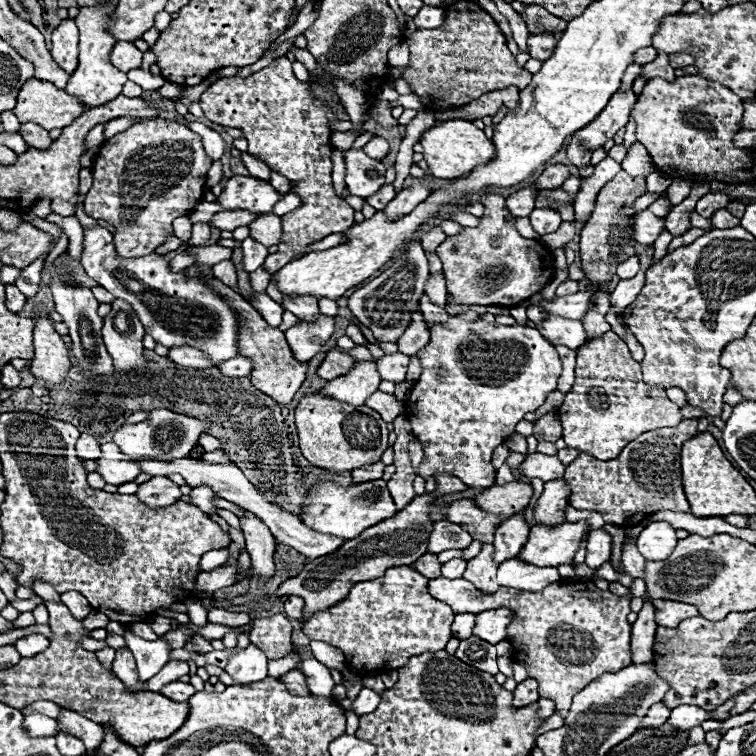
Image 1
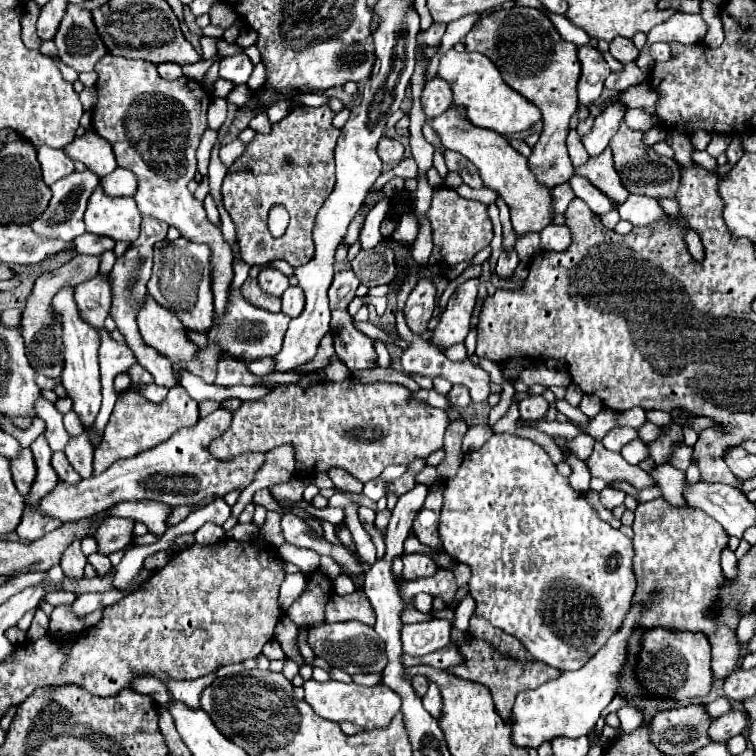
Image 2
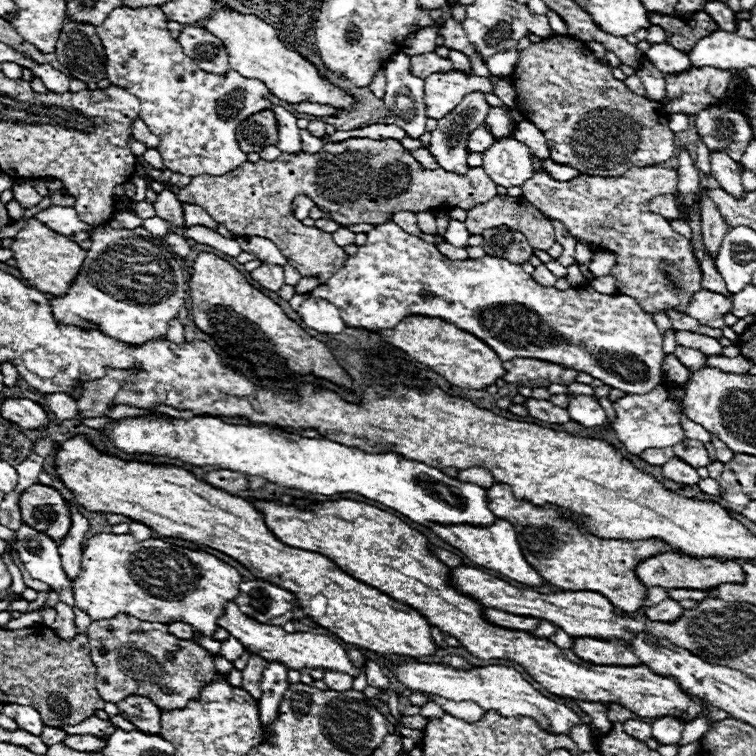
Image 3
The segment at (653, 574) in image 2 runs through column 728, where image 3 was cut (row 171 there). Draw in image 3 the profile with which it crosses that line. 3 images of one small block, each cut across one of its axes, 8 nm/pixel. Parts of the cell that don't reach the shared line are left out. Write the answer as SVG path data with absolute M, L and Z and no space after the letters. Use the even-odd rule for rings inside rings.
M658 166L634 168L634 170L628 170L624 176L618 176L618 178L602 178L602 176L580 174L572 182L558 182L558 180L550 178L548 174L536 172L534 178L530 178L530 182L526 182L526 186L522 186L522 196L532 206L538 206L538 210L542 210L542 214L546 214L546 218L560 220L568 228L568 232L578 242L586 244L590 250L598 248L600 244L604 248L612 250L618 256L618 264L610 272L610 276L616 278L616 286L618 286L620 294L634 296L636 302L648 314L664 312L666 308L676 308L678 312L684 312L686 306L688 306L690 294L694 294L694 290L702 288L700 266L698 266L698 262L692 254L690 240L676 234L670 228L666 218L648 210L650 198L654 198L658 194L666 194L666 192L676 192L676 184L678 184L676 178L678 176L676 176L674 170L658 168Z

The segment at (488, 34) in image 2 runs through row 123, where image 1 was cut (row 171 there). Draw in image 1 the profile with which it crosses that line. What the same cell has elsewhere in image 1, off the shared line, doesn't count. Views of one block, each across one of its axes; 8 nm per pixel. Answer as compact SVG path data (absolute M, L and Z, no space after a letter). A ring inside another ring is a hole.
M552 164L548 166L538 178L536 178L536 188L538 190L556 190L564 184L564 180L570 176L568 166L564 164Z

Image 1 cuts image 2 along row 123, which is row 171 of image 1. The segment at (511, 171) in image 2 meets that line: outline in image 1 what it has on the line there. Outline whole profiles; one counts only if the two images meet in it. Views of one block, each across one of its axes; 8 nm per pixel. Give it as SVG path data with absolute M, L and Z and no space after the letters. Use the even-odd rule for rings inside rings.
M446 120L440 126L432 126L420 136L418 142L424 148L424 160L428 162L430 174L436 178L442 178L442 180L460 178L460 176L472 172L472 168L476 164L482 164L482 162L488 162L494 158L492 140L486 138L484 132L468 120Z

